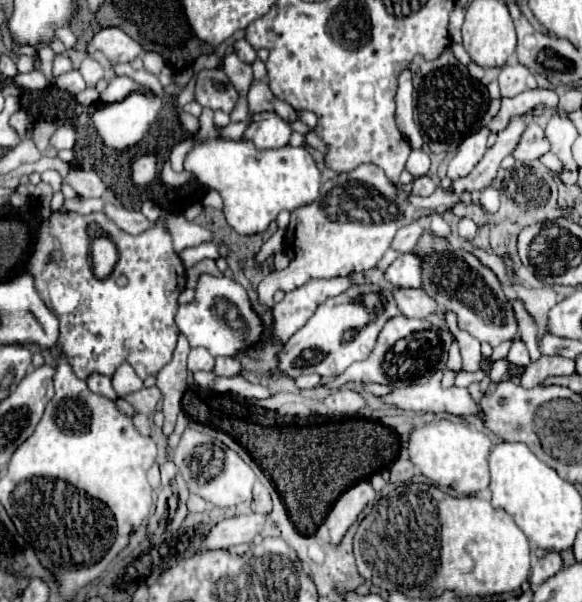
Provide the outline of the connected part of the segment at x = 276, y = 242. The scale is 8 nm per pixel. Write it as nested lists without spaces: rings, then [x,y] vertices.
[[[278,229],[270,239],[263,244],[260,252],[256,255],[256,265],[261,265],[269,256],[282,251],[284,247],[284,238],[286,238],[286,231]]]

